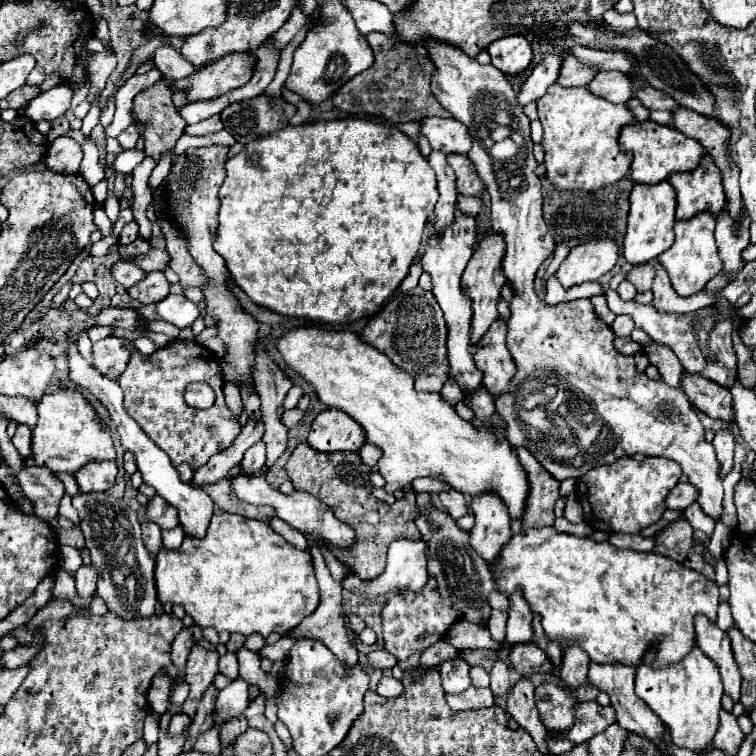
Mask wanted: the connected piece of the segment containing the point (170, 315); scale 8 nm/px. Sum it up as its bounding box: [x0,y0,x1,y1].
[155,294,199,328]

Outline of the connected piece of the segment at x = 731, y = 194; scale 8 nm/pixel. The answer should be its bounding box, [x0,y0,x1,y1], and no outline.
[671,106,741,218]

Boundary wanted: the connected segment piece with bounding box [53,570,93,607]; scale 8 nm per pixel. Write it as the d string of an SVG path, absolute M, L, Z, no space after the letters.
M64 570L57 571L57 578L53 587L54 598L67 598L77 607L88 607L93 598L80 598L75 592L75 579L73 574Z

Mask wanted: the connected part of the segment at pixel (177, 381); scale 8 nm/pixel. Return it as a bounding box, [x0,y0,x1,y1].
[117,340,241,470]

